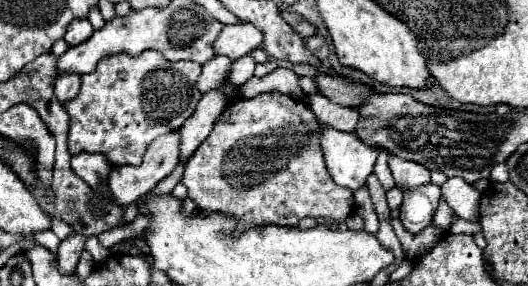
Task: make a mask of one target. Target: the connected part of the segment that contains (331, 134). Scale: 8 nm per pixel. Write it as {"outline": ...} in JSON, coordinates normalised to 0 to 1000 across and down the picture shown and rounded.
{"outline":[[[610,441],[606,462],[606,517],[633,636],[663,664],[689,650],[708,594],[716,524],[693,510],[670,462],[655,469],[625,441]]]}

